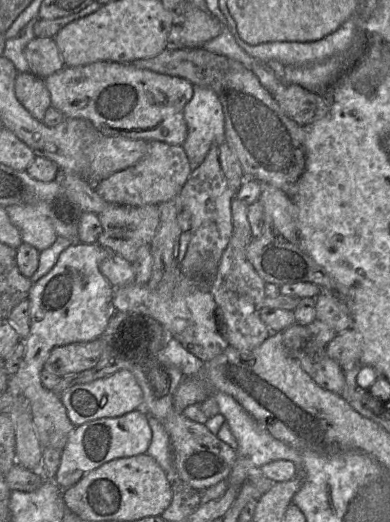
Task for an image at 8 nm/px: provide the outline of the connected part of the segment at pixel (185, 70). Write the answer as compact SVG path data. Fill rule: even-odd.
M182 47L166 48L154 57L135 60L132 65L165 75L184 78L193 85L209 88L217 94L224 112L226 142L237 156L245 179L249 178L260 183L270 184L285 194L298 182L306 165L305 128L283 112L256 75L239 61L210 52L202 47Z

